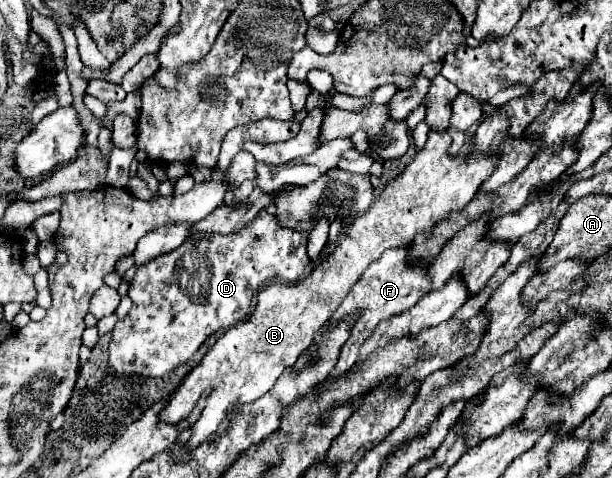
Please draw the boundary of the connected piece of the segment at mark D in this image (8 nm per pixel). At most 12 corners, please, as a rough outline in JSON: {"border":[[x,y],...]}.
{"border":[[261,210],[141,266],[119,374],[163,376],[253,294],[307,272],[309,232]]}

